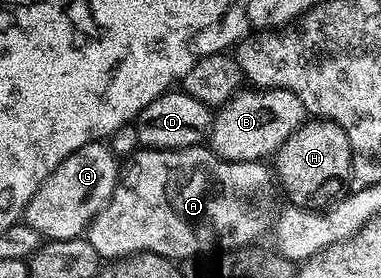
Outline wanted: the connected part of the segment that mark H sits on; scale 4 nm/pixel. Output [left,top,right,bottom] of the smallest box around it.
[273,119,351,206]

